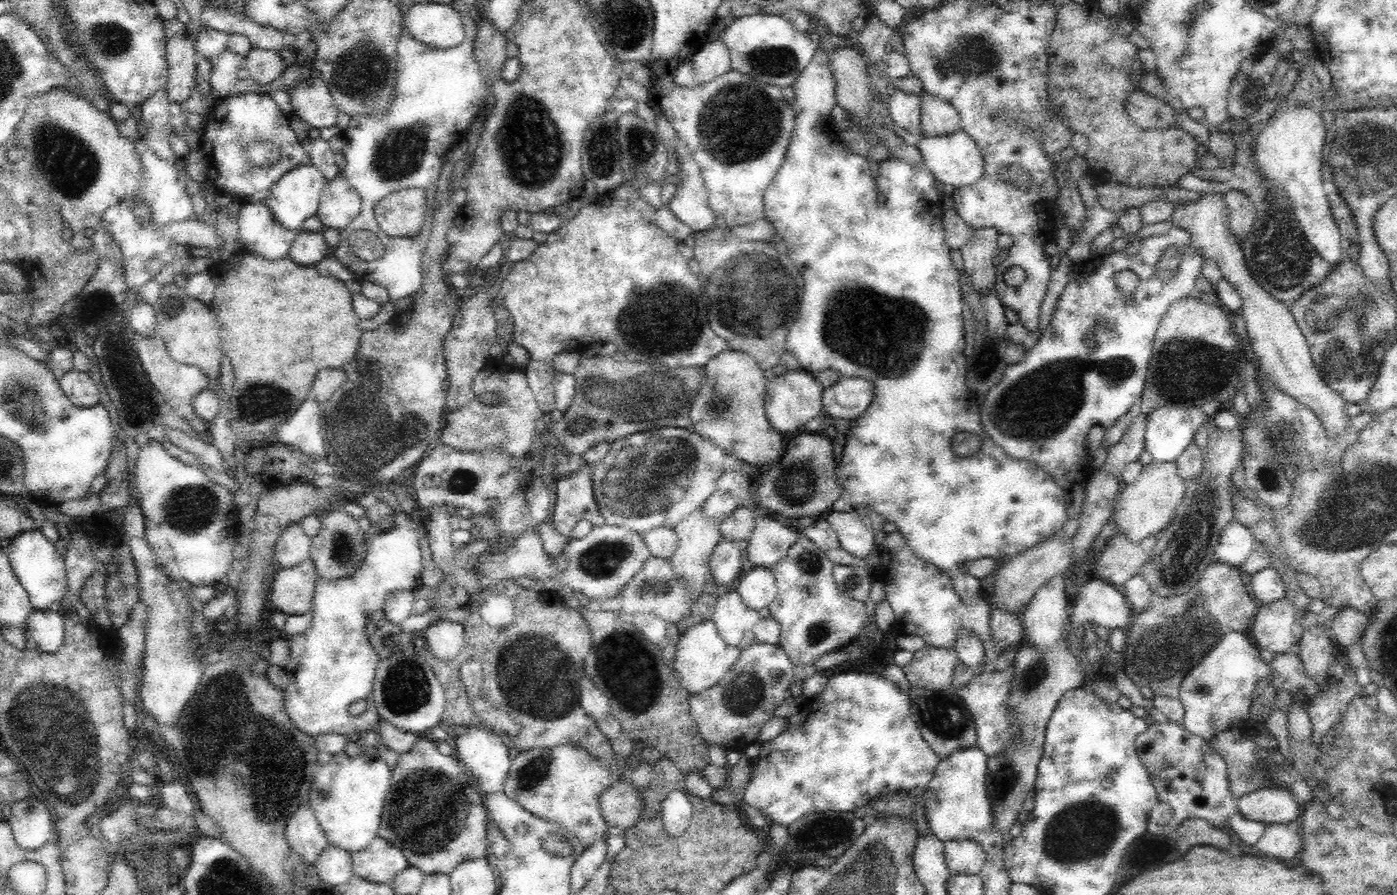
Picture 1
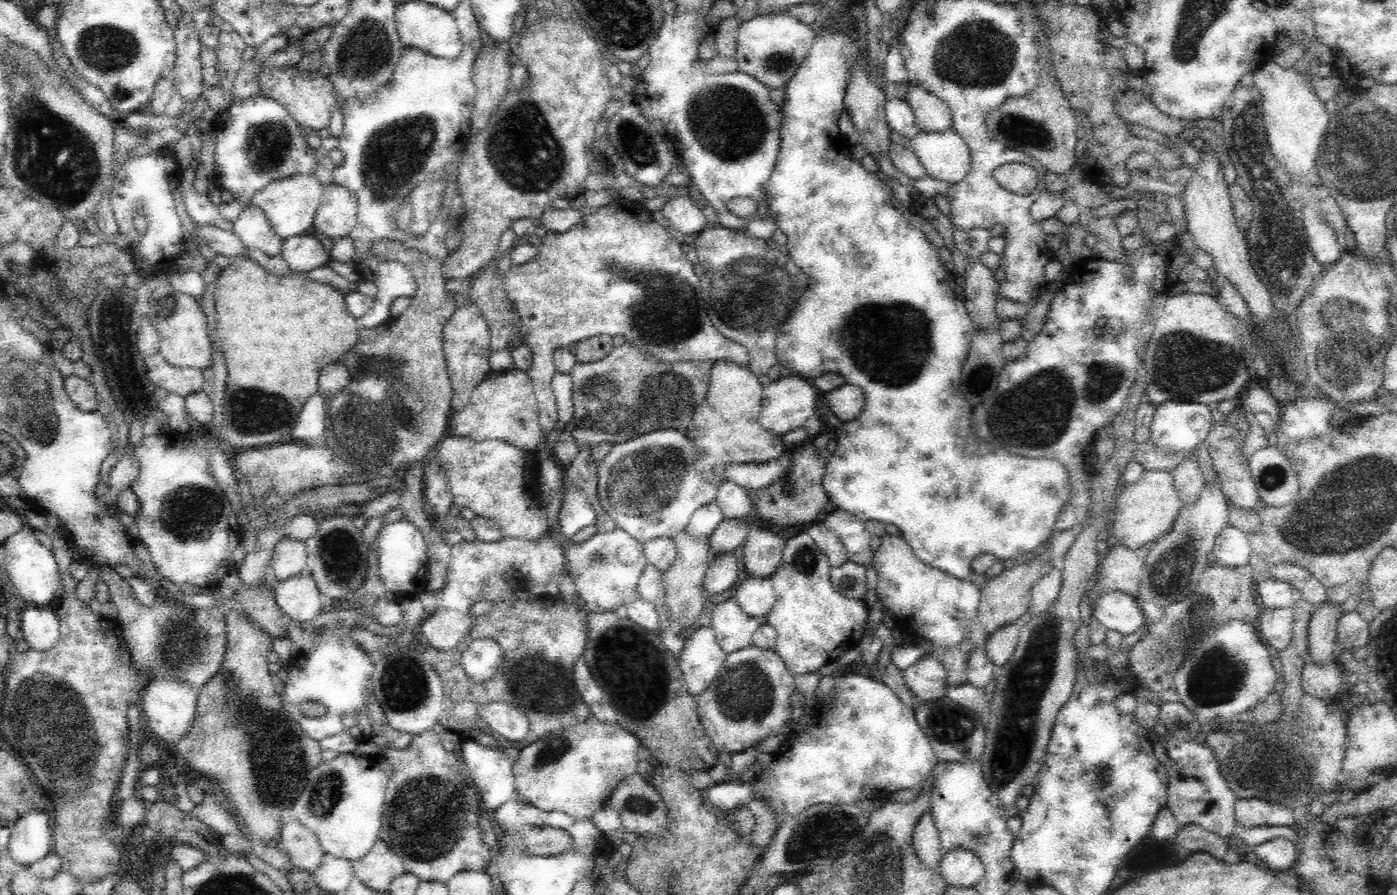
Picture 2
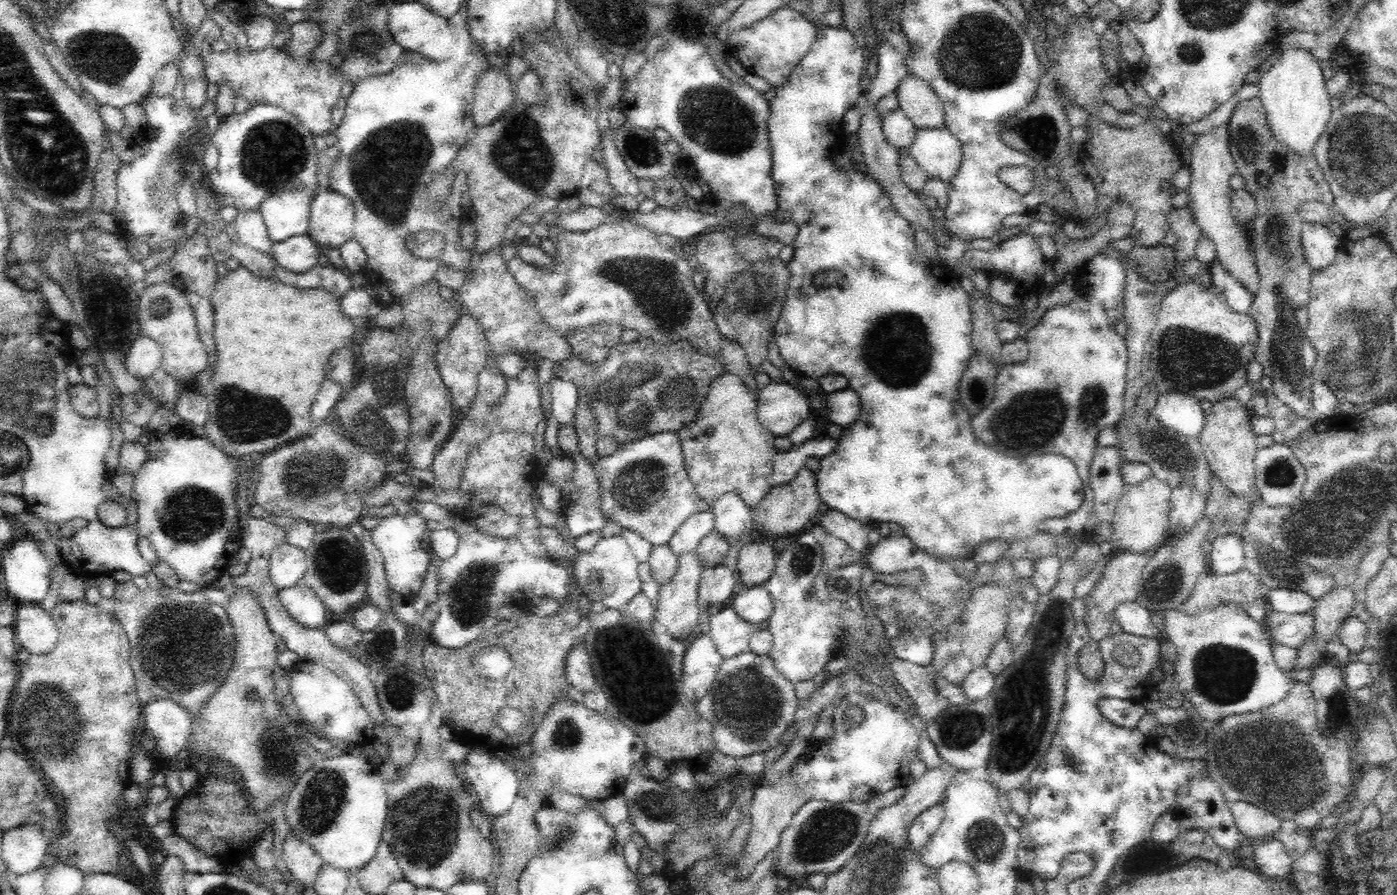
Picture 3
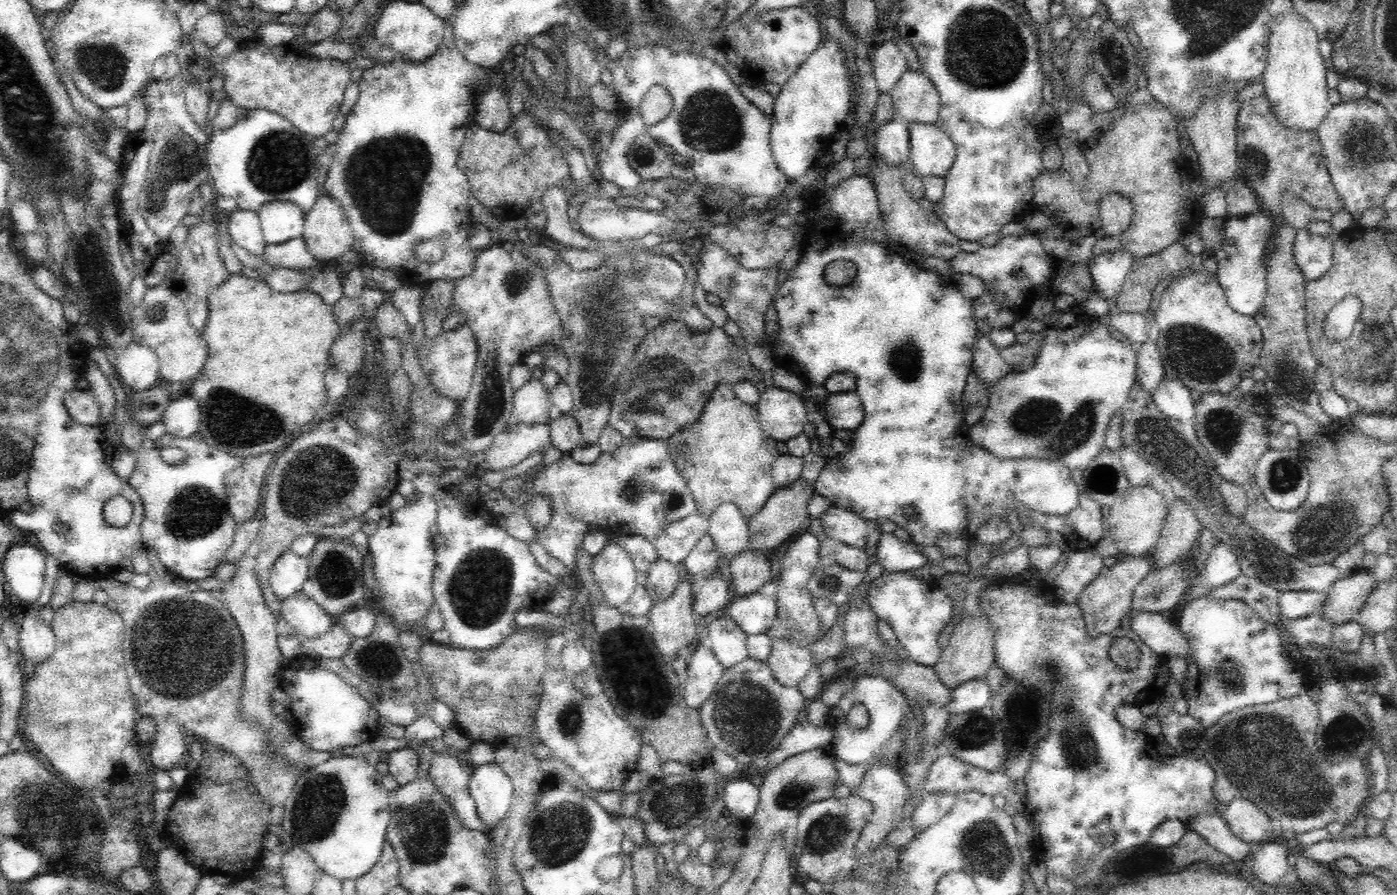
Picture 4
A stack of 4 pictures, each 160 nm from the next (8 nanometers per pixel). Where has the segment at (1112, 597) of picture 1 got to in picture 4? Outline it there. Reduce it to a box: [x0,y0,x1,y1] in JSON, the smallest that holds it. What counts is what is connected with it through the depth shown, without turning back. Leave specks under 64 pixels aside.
[1128,612,1188,657]

